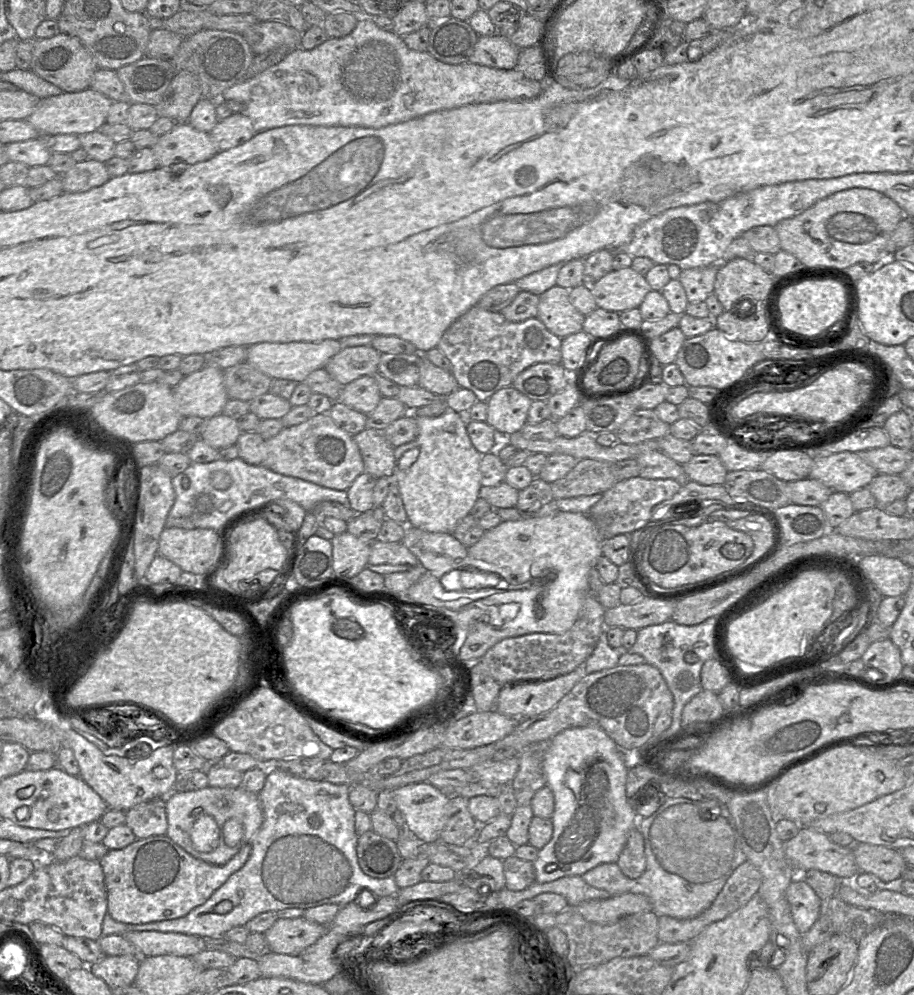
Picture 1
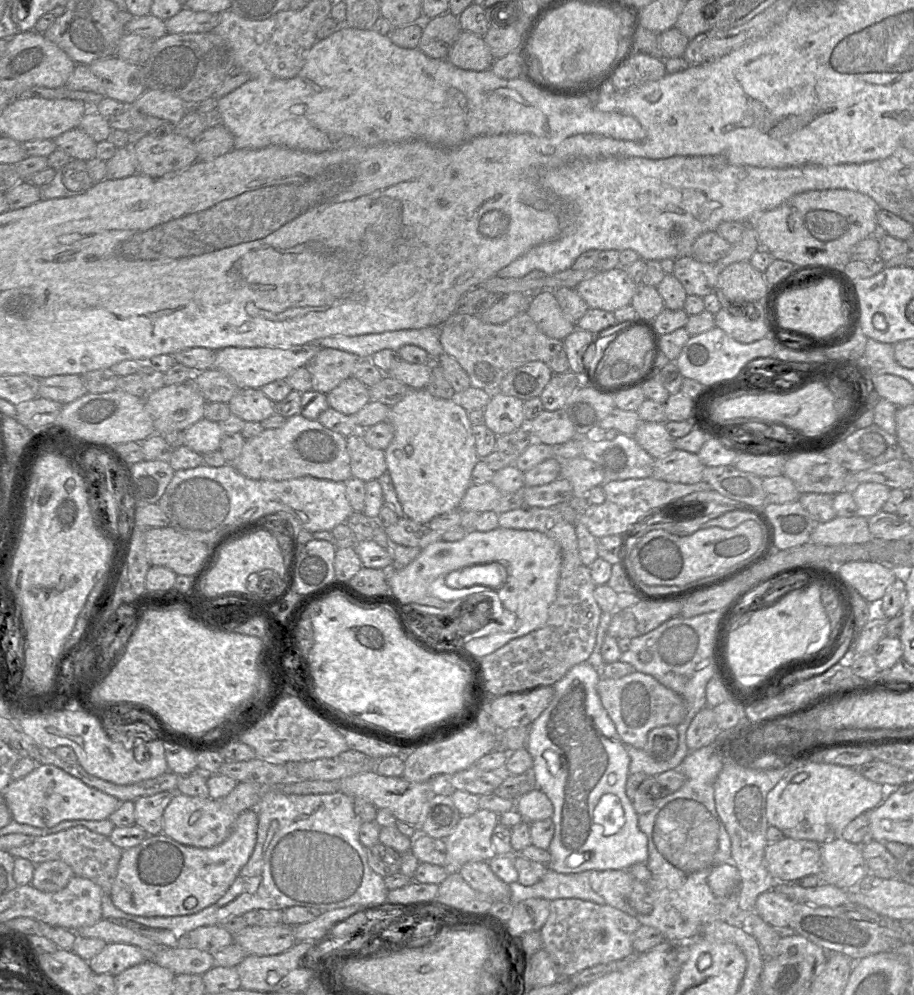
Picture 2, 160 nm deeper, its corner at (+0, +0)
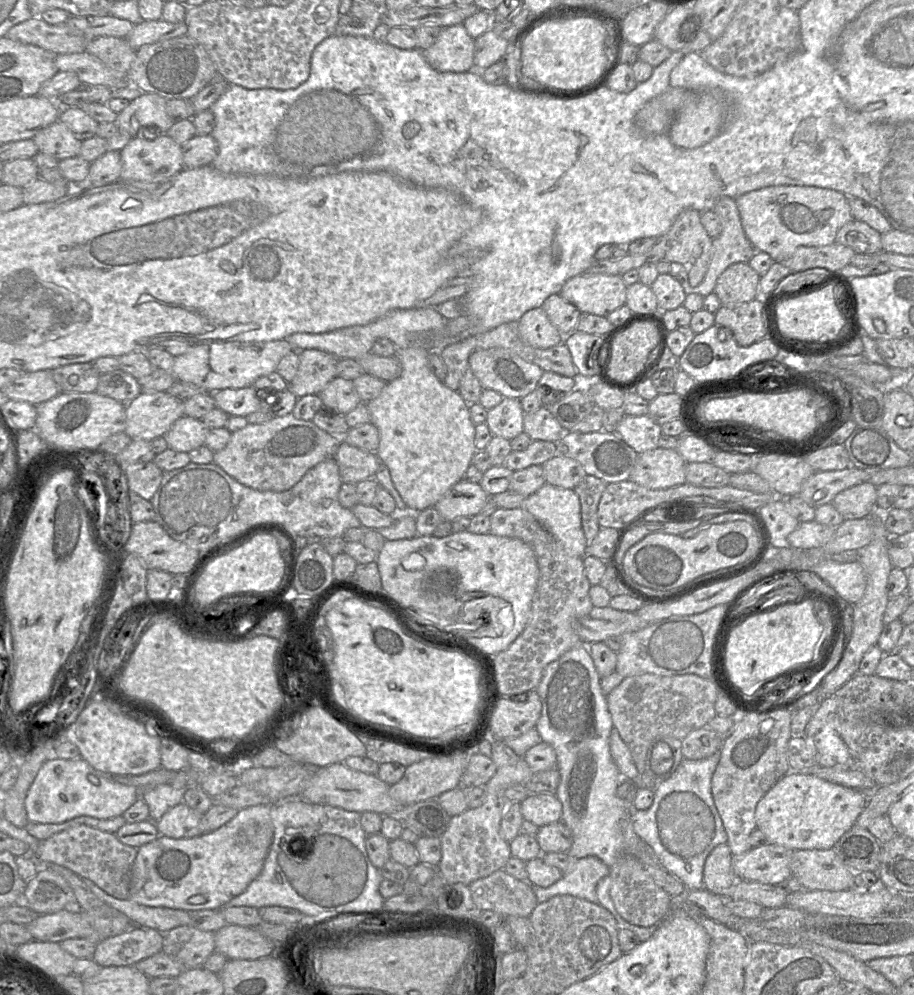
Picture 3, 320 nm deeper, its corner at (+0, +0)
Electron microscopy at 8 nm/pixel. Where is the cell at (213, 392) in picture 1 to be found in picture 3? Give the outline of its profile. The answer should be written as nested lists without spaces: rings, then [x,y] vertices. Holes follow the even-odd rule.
[[[142,391],[125,405],[124,432],[132,440],[151,441],[163,436],[184,415],[183,401],[166,391]]]

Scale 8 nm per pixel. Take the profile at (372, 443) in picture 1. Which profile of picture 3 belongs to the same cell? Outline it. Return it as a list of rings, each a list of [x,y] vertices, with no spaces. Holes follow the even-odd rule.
[[[346,442],[340,444],[334,459],[339,467],[342,483],[351,484],[374,478],[380,464],[375,452],[364,451]]]

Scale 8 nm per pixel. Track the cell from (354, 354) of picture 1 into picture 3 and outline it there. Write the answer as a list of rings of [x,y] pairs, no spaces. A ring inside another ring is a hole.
[[[318,349],[299,351],[298,371],[289,382],[288,390],[298,398],[319,394],[337,377],[337,361],[338,359],[332,354]]]

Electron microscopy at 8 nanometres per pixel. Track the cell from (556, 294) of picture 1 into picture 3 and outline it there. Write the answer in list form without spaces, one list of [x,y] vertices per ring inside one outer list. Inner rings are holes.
[[[542,307],[527,311],[518,321],[518,330],[522,341],[534,348],[550,348],[565,338],[550,322]]]

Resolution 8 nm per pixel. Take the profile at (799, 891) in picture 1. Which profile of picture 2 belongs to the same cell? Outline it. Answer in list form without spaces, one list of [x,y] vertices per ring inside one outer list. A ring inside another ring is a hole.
[[[771,889],[758,896],[755,912],[774,928],[788,927],[794,905],[795,902],[787,896]]]

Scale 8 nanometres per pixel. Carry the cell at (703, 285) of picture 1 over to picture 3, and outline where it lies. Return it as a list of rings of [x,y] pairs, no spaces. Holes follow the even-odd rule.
[[[721,196],[716,201],[713,211],[719,216],[722,230],[721,233],[713,238],[712,242],[712,257],[705,274],[704,280],[697,286],[692,287],[688,282],[687,268],[681,263],[670,263],[669,274],[673,276],[682,286],[685,294],[697,293],[703,297],[714,292],[716,281],[718,277],[728,268],[730,265],[738,262],[748,263],[750,258],[755,254],[756,249],[747,238],[740,218],[740,213],[734,198],[728,196]]]

